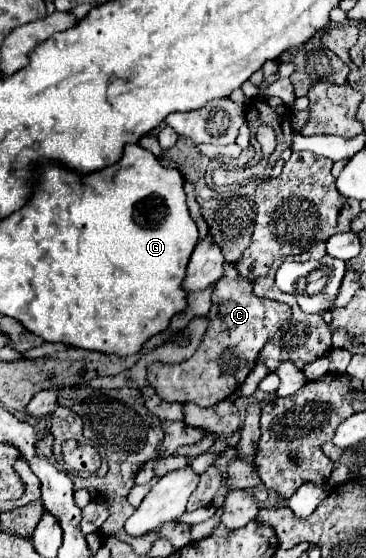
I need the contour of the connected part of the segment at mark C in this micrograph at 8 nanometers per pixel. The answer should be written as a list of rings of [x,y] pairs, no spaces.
[[[225,264],[225,276],[213,288],[213,306],[209,310],[209,330],[197,352],[181,364],[151,364],[147,382],[165,402],[195,402],[201,408],[213,406],[229,398],[255,368],[257,356],[265,342],[291,318],[291,308],[259,298],[249,280],[237,274],[231,264]]]

